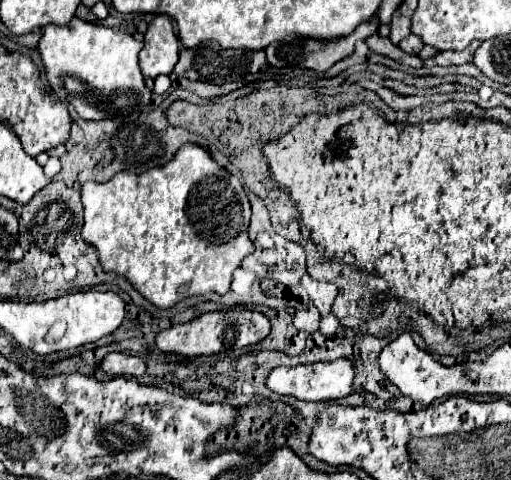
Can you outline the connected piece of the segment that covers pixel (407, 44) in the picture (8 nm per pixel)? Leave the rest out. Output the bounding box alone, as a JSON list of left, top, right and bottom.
[399,34,423,54]

